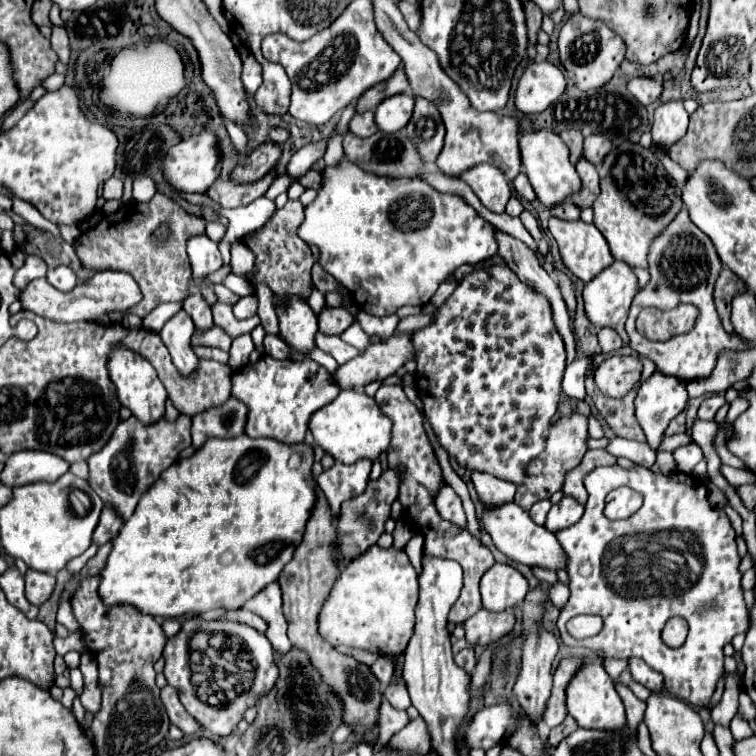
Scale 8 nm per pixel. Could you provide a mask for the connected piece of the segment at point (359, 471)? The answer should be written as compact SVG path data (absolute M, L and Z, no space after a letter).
M357 460L357 464L335 462L333 468L323 470L317 478L319 488L325 492L333 516L339 516L339 508L345 500L361 494L369 480L373 460Z

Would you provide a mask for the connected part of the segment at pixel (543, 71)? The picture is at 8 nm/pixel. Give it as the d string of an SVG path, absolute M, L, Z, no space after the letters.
M547 60L531 62L517 84L515 106L525 114L543 112L565 92L565 88L567 80L561 68Z

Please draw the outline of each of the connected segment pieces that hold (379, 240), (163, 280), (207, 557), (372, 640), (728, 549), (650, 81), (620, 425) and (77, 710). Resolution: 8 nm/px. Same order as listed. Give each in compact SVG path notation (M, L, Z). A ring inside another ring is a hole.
M347 158L335 168L325 168L323 188L305 208L299 238L321 250L321 266L351 292L353 300L367 314L373 316L395 314L397 308L407 304L423 306L453 270L463 264L481 264L497 254L495 226L479 216L463 198L441 194L419 180L395 180L365 172Z
M157 192L149 202L123 204L117 212L103 216L93 228L75 240L75 252L85 268L129 272L143 292L143 300L129 308L129 312L111 312L111 322L121 322L125 314L137 314L139 318L145 318L161 302L183 302L189 296L191 264L185 252L185 244L189 236L206 232L205 220L201 216L177 210L183 210L183 206L169 198L169 212L165 212L165 194L161 196ZM161 222L169 224L171 236L163 246L157 246L151 240L151 234Z
M245 434L231 438L231 440L223 440L223 438L207 440L205 446L199 448L191 458L181 458L175 464L171 464L165 472L161 472L159 480L153 486L149 486L145 496L141 496L133 516L123 524L121 532L113 538L113 548L109 552L105 568L99 574L101 576L101 584L99 584L101 602L105 602L107 606L129 604L129 606L135 606L141 614L151 614L151 616L161 616L161 618L181 618L181 616L191 616L191 614L203 614L213 608L225 608L225 610L241 608L245 600L249 600L251 596L261 592L267 584L279 578L281 570L293 558L293 552L303 538L305 522L309 520L313 504L315 504L315 480L311 476L311 464L313 464L313 452L305 444L285 446L277 440L249 438ZM293 452L301 452L301 466L297 470L287 466L289 456Z
M371 546L361 558L353 560L341 570L339 580L335 582L327 602L323 604L321 616L319 616L319 634L333 646L351 646L351 648L361 648L373 654L401 654L413 636L413 624L415 624L415 614L413 608L417 604L417 572L411 566L407 554L403 550L395 548L379 548Z
M613 464L607 468L595 468L585 478L585 488L589 492L589 500L583 518L561 532L555 532L557 542L567 556L565 570L569 574L571 590L571 596L557 620L563 644L571 648L581 646L593 652L603 652L605 658L643 658L651 668L665 676L665 690L669 694L703 708L713 696L721 676L725 676L723 646L729 644L735 634L747 632L749 628L749 612L741 590L741 556L735 544L737 534L731 528L727 514L709 504L707 486L701 480L681 472L663 476L643 466L621 468L619 464ZM619 486L629 486L639 492L643 496L643 506L627 520L607 520L603 516L605 496ZM693 596L705 596L705 614L697 612ZM577 614L599 614L605 622L603 630L597 636L583 640L569 636L565 624ZM673 616L681 616L689 624L689 636L685 644L675 650L665 646L661 640L661 630Z
M637 76L631 78L627 82L627 90L633 94L635 100L639 100L641 104L651 104L659 98L659 94L663 92L663 84L655 78L645 78L645 76Z
M597 354L591 358L591 366L587 368L589 374L585 378L585 386L587 386L587 394L595 400L595 406L599 410L599 414L607 420L607 424L613 428L613 432L621 438L629 438L629 440L639 440L645 442L645 434L641 430L641 426L637 424L635 418L635 410L633 410L633 400L635 394L627 394L625 398L607 398L603 394L597 394L599 388L595 386L593 380L593 372L597 368L597 364L605 358L605 354Z
M77 696L75 697L75 699L73 701L72 712L75 716L75 718L77 719L77 721L79 722L84 734L88 735L88 728L87 728L87 726L85 724L85 720L84 720L86 711L82 706L79 697L77 697Z

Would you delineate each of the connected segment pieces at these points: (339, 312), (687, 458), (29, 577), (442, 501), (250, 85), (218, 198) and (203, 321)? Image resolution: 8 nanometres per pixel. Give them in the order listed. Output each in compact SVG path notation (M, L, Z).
M325 306L319 312L319 332L325 336L339 336L343 330L347 330L353 324L353 316L343 308L329 308Z
M689 444L689 446L677 448L673 452L673 458L677 462L677 470L689 474L693 470L693 466L703 460L703 452L701 452L701 448L697 444Z
M31 568L25 574L25 598L35 604L41 606L53 592L55 588L55 576L45 574L45 572L33 572Z
M443 484L443 486L437 490L435 508L437 508L437 512L441 514L443 520L451 520L451 522L457 524L457 526L465 526L465 524L467 524L461 498L457 496L457 492L455 492L449 484Z
M247 52L243 54L243 84L245 84L245 90L249 92L249 96L255 94L255 90L261 86L261 66L257 64L255 58L247 56Z
M269 172L265 178L261 178L259 182L253 184L235 184L235 182L221 182L217 180L205 194L217 202L221 208L237 208L237 206L247 206L251 204L255 198L263 196L267 192L267 188L271 186L278 177L275 172Z
M191 294L185 302L183 302L183 310L189 312L189 316L195 322L195 330L205 332L209 328L213 328L213 316L211 310L207 306L207 302L203 300L201 294Z

